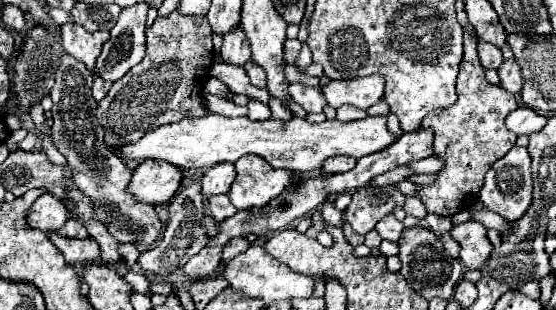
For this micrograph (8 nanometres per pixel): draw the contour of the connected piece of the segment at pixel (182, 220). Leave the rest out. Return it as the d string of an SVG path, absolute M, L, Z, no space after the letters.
M190 177L182 179L182 187L174 193L174 199L168 203L168 225L162 233L162 241L154 245L152 249L144 251L138 257L138 263L146 273L152 273L156 277L166 277L172 271L180 269L192 255L196 255L206 245L206 235L202 235L202 215L206 213L204 199L200 193L200 181L194 181Z

